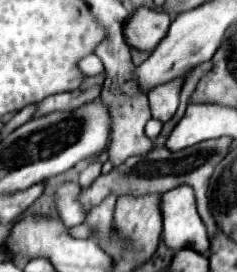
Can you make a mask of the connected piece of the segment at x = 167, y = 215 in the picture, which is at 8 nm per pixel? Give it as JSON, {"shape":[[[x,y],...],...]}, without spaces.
{"shape":[[[179,186],[163,194],[163,240],[169,248],[195,248],[205,254],[209,250],[207,226],[197,212],[195,192],[189,186]]]}

